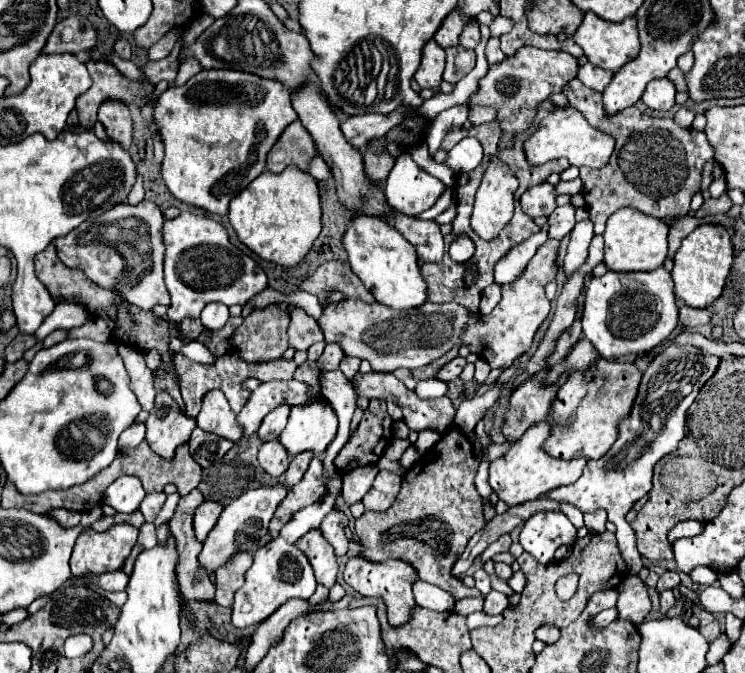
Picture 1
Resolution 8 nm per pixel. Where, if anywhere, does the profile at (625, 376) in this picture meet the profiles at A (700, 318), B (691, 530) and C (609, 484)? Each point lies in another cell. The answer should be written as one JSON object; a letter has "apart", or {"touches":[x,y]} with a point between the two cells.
{"A":"apart","B":"apart","C":{"touches":[620,422]}}

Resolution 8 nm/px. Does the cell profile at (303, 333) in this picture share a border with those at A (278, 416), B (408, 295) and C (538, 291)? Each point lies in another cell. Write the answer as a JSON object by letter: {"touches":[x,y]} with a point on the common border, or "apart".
{"A":"apart","B":"apart","C":{"touches":[321,330]}}

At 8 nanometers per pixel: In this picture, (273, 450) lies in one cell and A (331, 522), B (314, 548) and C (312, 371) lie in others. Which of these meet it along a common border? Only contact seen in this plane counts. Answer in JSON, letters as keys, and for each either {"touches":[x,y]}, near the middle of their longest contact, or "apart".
{"A":"apart","B":"apart","C":"apart"}

